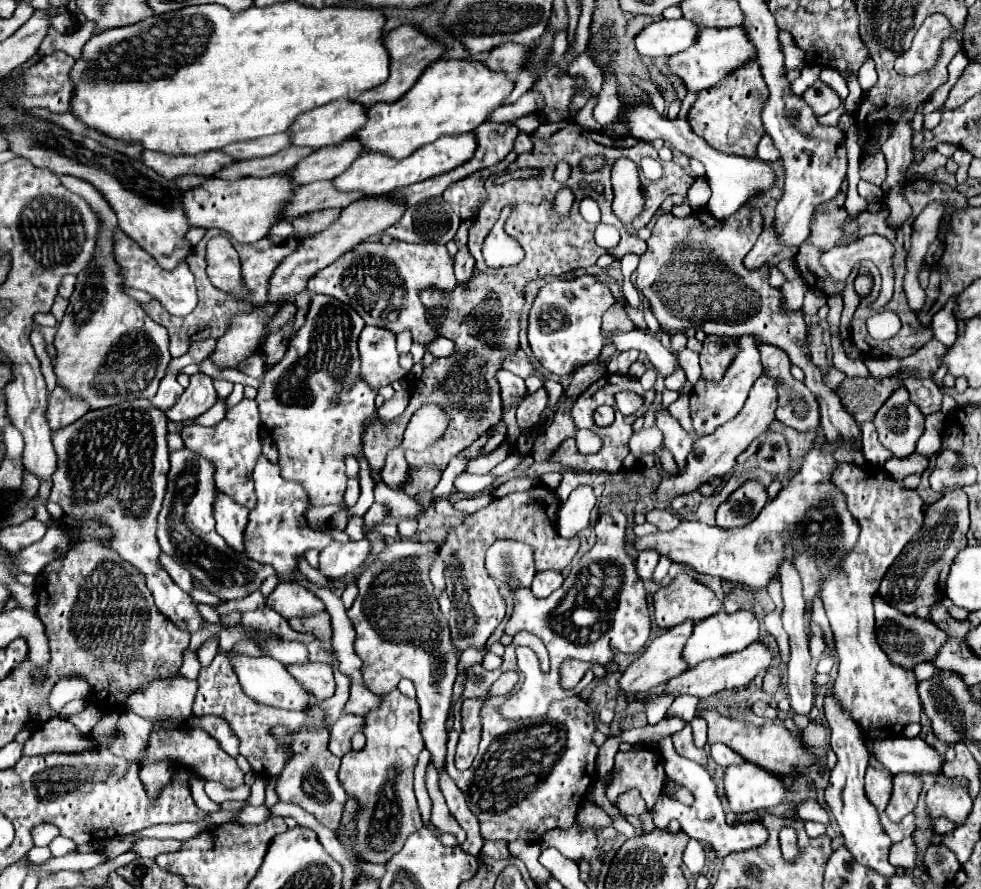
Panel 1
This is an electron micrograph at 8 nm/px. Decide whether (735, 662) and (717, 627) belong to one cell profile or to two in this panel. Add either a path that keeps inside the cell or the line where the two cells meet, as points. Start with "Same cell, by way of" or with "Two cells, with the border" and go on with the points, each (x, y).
Two cells, with the border (689, 668), (695, 667), (706, 659), (743, 651), (752, 643), (758, 641)

